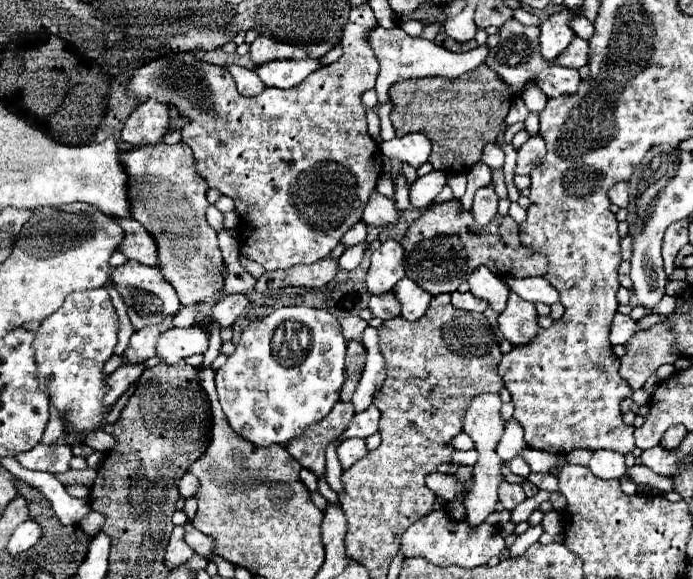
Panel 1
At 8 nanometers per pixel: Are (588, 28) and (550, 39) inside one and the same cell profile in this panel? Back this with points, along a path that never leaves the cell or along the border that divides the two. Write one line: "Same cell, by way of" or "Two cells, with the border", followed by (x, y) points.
Two cells, with the border (577, 14), (575, 18), (573, 18), (570, 21), (570, 27), (573, 29), (573, 32), (577, 36)

